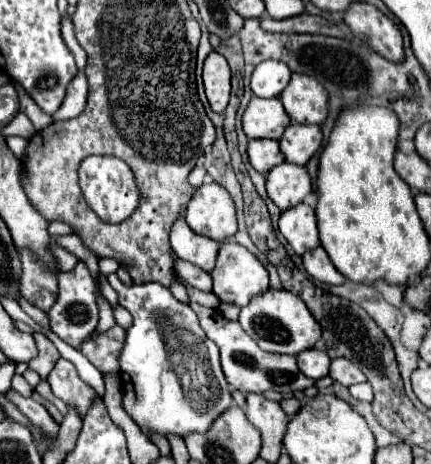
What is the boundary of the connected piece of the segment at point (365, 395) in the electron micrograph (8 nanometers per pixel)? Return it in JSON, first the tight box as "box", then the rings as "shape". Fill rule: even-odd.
{"box":[349,381,373,401],"shape":[[[367,381],[349,387],[349,393],[351,393],[355,399],[361,399],[361,401],[371,401],[371,399],[373,399],[373,389],[369,387]]]}

